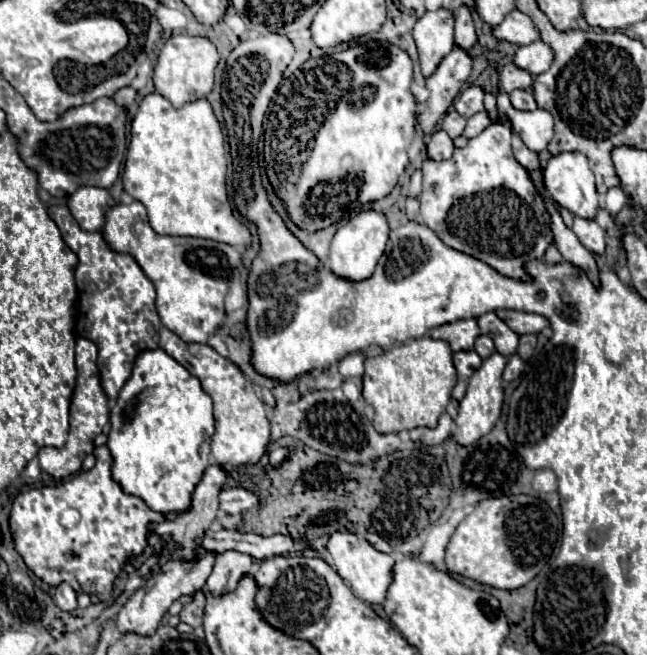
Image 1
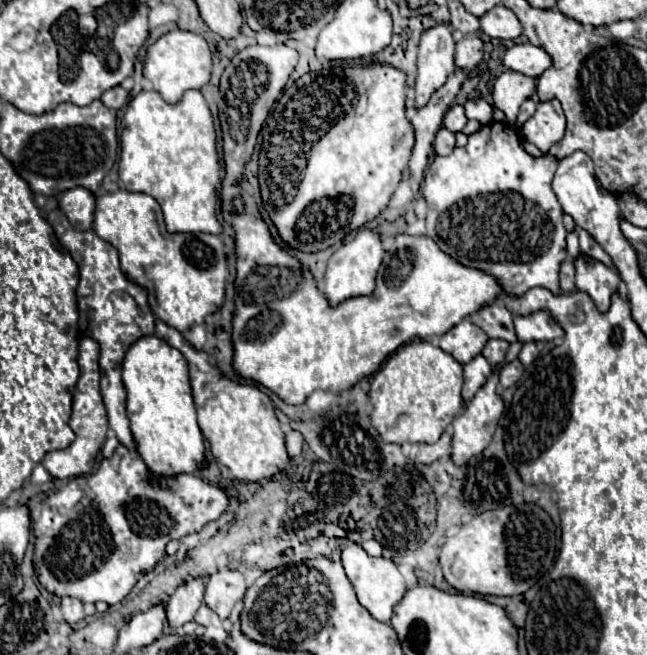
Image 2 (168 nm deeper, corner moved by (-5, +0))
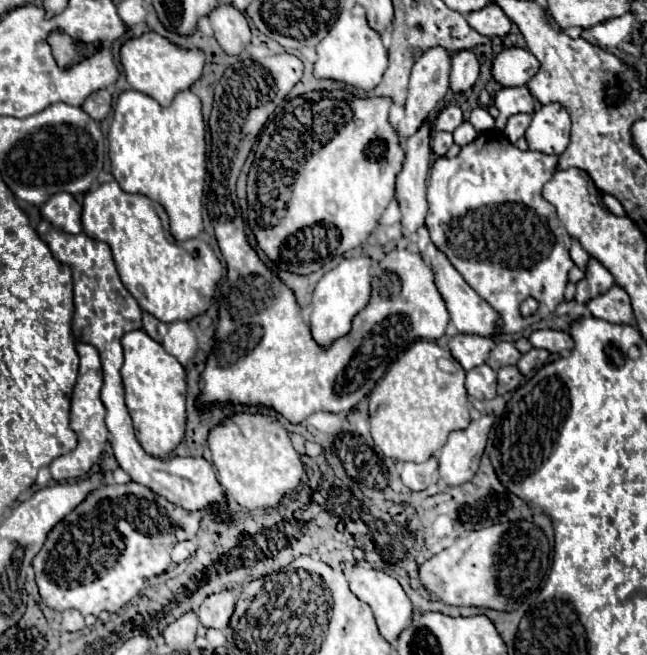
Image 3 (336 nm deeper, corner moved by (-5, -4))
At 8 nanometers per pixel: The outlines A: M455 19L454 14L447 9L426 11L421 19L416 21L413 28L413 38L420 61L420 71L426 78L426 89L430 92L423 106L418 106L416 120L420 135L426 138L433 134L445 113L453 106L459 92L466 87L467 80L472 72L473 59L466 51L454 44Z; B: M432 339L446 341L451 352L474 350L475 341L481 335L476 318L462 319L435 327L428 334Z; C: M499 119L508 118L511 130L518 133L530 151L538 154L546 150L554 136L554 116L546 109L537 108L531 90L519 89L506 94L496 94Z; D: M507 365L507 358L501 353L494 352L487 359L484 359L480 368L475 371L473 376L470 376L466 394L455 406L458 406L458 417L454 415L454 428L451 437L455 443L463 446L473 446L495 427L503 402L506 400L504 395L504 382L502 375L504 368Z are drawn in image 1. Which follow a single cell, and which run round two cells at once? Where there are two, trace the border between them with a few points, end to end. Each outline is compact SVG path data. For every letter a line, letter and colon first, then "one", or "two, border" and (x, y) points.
A: two, border (454, 45), (435, 70), (426, 78)
B: one
C: two, border (509, 96), (509, 101), (515, 108), (520, 110), (536, 108)
D: one

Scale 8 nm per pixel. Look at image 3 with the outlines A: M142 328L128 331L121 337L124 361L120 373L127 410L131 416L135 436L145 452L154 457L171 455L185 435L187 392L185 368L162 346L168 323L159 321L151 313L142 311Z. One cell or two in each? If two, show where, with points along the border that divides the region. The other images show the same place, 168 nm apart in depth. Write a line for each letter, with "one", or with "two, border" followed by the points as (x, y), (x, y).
A: two, border (141, 328), (151, 337), (161, 344)

